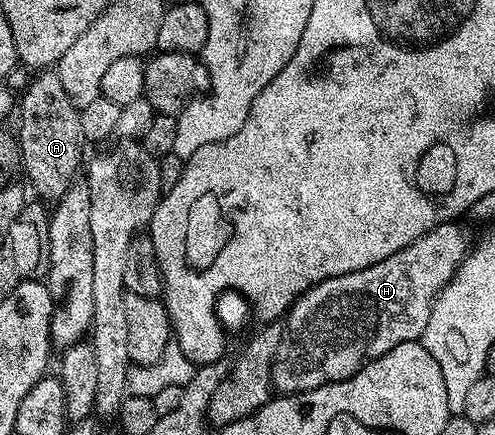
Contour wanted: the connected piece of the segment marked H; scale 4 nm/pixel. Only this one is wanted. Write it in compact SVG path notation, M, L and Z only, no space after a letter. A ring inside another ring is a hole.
M458 221L441 224L413 240L401 252L381 260L381 264L318 282L295 299L285 315L280 346L272 362L272 387L279 394L300 394L327 382L340 382L356 374L364 362L379 358L397 348L397 344L420 341L439 293L468 256L467 234L459 225Z

